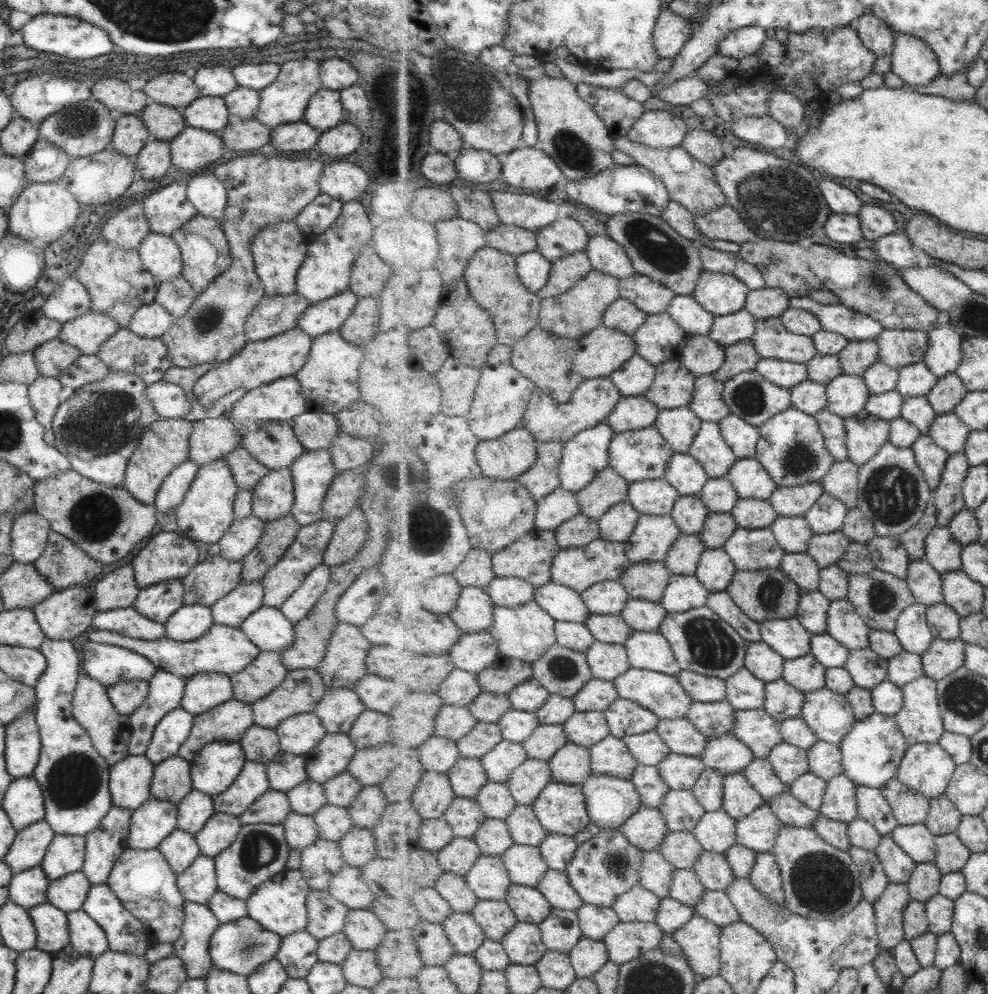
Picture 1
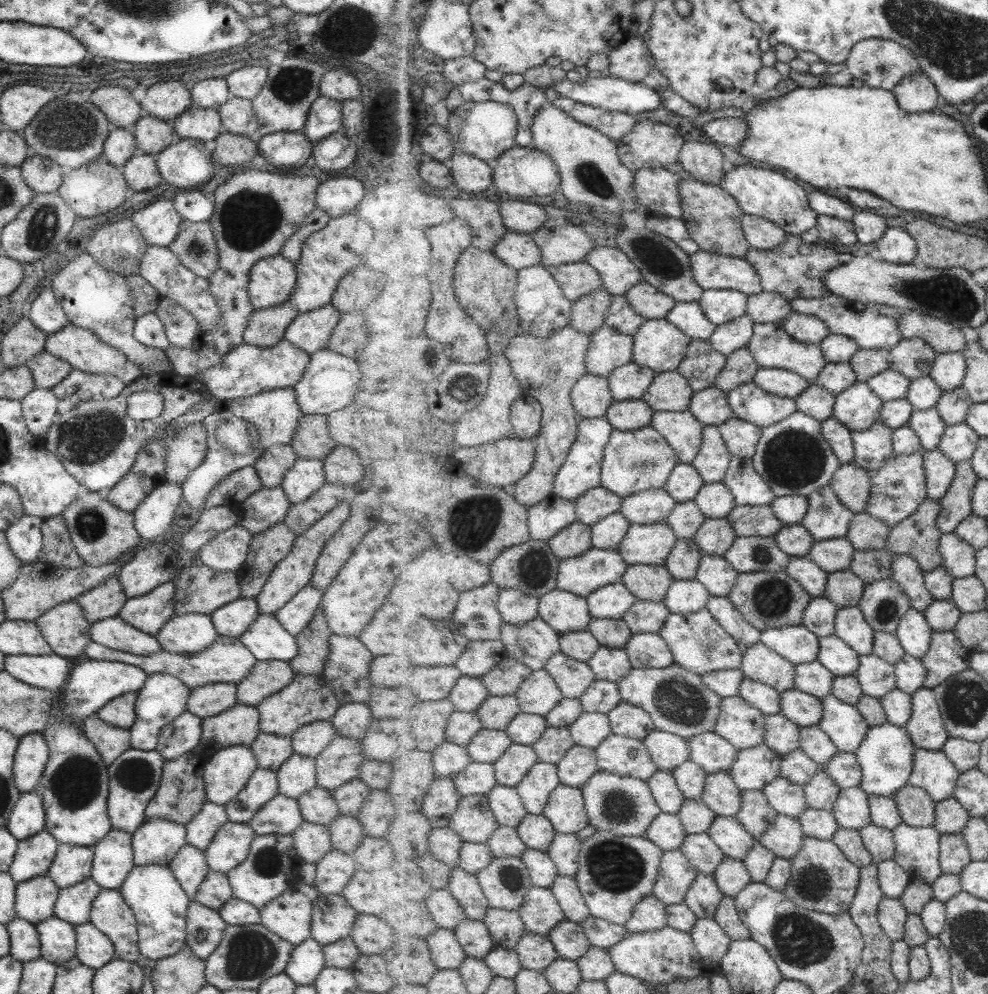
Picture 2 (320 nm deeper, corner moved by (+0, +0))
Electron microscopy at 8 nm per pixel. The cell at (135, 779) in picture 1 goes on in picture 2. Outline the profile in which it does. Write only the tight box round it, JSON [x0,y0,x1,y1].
[106,747,164,834]

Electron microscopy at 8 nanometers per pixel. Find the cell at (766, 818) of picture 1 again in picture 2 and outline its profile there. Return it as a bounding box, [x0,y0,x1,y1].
[759,814,805,860]

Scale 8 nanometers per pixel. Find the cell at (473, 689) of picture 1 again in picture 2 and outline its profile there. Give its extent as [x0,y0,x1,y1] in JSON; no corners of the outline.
[450,675,490,711]

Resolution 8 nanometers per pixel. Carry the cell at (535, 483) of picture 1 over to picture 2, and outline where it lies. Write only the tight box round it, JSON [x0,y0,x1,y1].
[503,324,592,508]

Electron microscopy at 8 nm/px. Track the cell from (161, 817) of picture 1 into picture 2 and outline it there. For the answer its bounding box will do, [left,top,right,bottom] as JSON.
[130,820,186,866]

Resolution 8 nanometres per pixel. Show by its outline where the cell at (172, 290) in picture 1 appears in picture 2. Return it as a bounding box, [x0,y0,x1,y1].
[155,297,197,348]

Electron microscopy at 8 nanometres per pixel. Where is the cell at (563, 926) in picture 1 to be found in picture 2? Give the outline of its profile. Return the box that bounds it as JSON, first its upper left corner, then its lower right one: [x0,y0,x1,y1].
[549,919,592,961]

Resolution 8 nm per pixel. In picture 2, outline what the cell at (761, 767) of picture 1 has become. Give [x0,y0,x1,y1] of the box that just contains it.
[763,776,810,819]

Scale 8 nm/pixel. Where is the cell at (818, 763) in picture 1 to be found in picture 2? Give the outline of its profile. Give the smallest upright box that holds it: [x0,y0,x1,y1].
[821,751,863,789]

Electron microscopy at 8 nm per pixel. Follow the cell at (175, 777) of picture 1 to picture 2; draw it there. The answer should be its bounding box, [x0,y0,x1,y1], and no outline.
[144,753,206,824]

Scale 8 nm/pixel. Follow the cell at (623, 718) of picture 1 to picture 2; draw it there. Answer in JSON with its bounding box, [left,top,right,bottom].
[609,701,656,741]

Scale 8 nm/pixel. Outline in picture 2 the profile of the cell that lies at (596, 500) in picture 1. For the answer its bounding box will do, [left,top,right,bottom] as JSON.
[575,486,624,526]

